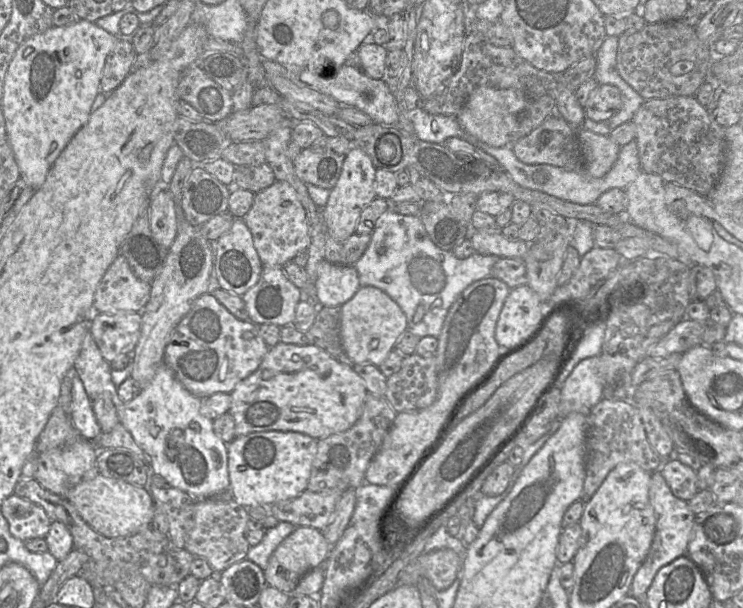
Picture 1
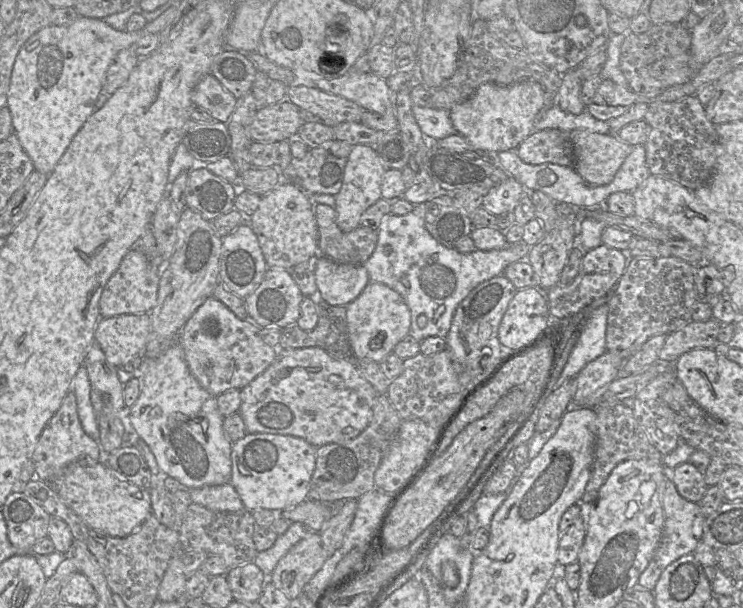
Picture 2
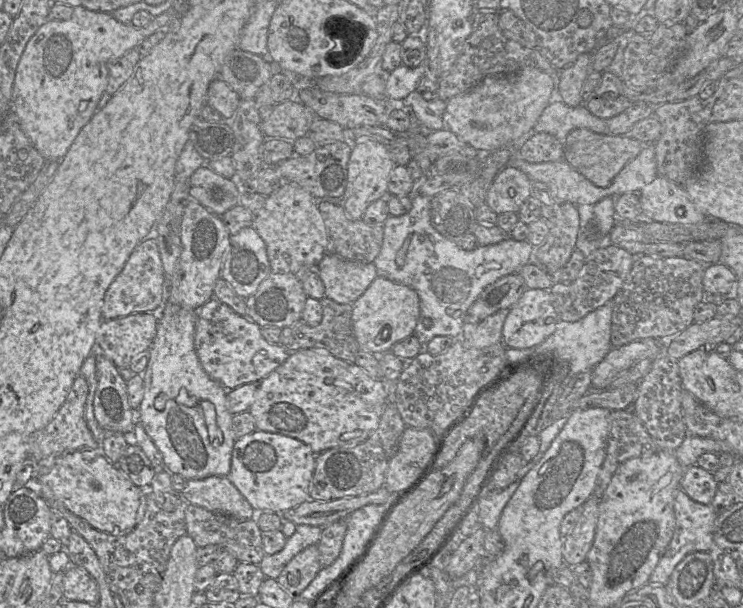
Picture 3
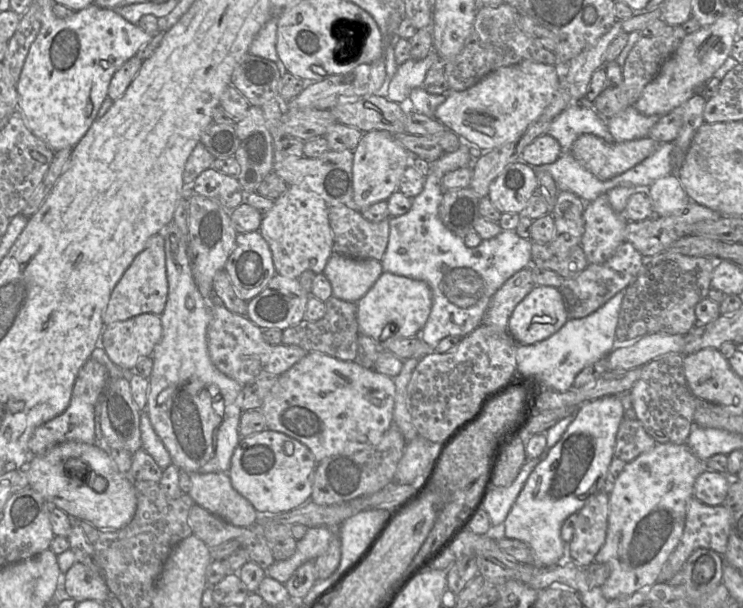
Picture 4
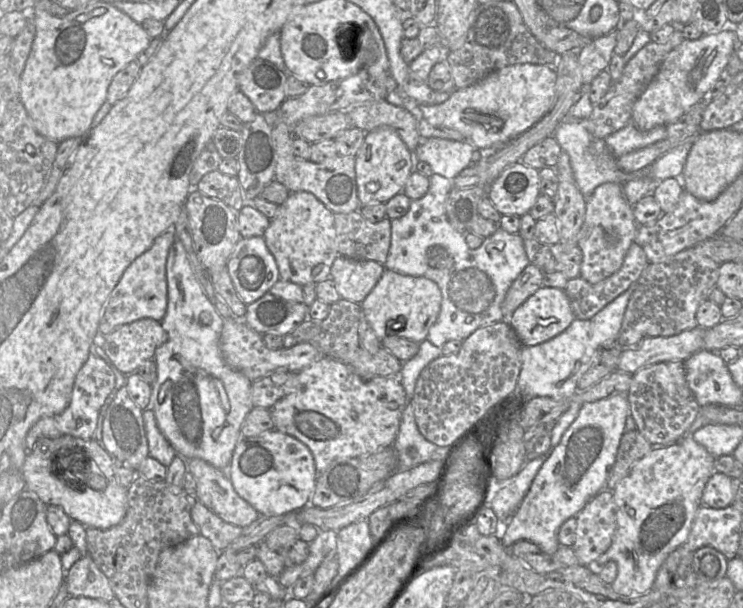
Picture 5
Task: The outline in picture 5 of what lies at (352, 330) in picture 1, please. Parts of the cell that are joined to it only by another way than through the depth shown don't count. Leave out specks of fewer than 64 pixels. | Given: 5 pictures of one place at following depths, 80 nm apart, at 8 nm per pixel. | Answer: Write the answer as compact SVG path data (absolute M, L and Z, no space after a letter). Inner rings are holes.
M385 269L360 305L365 319L381 341L386 337L399 337L421 343L438 318L441 302L441 290L434 281Z

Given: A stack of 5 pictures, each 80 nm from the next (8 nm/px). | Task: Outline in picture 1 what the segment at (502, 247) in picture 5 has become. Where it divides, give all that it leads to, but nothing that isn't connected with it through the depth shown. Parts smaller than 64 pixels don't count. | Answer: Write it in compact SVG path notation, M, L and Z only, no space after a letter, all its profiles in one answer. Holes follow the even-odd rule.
M391 207L378 218L367 249L353 266L358 272L361 286L379 288L399 305L406 315L410 332L420 338L425 336L438 338L447 313L458 296L472 283L492 277L492 268L499 259L500 257L495 255L481 255L477 252L468 258L458 259L452 251L442 250L432 242L420 216L402 215ZM421 306L425 309L425 314L422 320L415 324L413 317L416 309Z

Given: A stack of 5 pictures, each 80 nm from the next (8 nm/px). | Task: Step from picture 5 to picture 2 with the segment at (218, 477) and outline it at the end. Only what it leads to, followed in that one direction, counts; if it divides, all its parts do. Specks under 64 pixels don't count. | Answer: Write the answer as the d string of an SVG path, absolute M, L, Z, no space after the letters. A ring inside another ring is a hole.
M230 482L188 490L193 503L204 506L211 511L235 513L246 509Z

